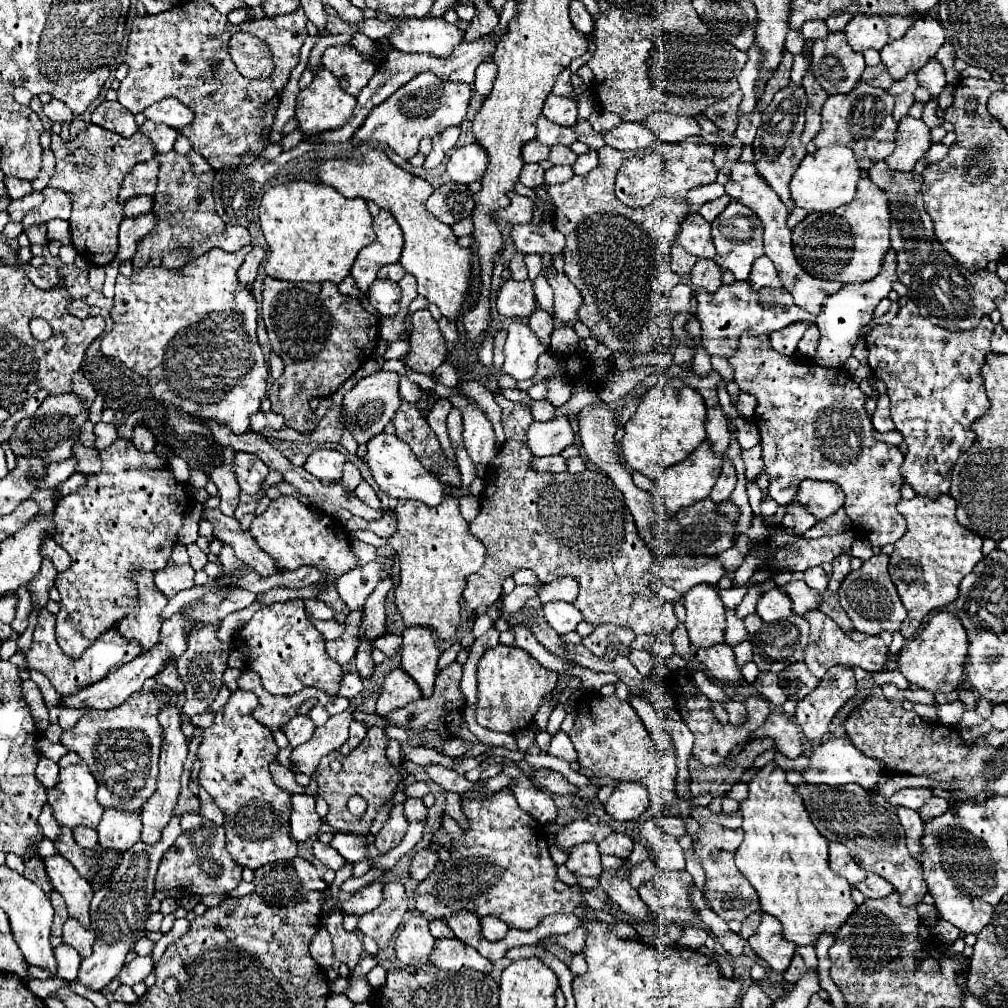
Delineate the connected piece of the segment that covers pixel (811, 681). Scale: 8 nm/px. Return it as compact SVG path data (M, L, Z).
M801 661L801 663L789 665L787 669L783 669L779 673L779 685L783 687L783 691L789 699L801 701L803 697L807 697L819 685L819 679Z

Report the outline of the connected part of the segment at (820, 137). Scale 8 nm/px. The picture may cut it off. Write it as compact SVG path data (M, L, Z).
M861 83L847 95L831 95L823 105L821 131L815 137L815 147L845 145L853 149L859 167L871 169L875 163L887 159L895 149L897 123L893 121L893 97L879 87Z

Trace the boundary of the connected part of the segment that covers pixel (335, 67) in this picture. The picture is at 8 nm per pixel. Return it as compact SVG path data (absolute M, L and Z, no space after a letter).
M351 44L327 48L322 63L341 81L341 89L351 95L359 95L367 81L375 75L373 63Z

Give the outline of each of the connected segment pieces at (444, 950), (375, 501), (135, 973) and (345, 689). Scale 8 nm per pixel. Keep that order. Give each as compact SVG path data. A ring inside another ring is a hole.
M437 939L431 959L439 969L447 971L461 971L463 967L475 969L483 975L489 975L493 971L491 961L479 955L479 951L475 951L473 947L463 945L459 939Z
M361 481L361 483L357 485L355 495L357 495L365 505L369 505L369 507L373 507L373 509L381 509L381 501L379 501L377 493L373 491L373 487L371 487L367 481Z
M135 957L131 963L125 963L125 967L119 973L119 981L123 985L135 985L139 981L143 981L149 973L153 971L153 959L151 957Z
M343 673L343 681L339 681L339 695L353 699L363 689L363 679L357 673Z

